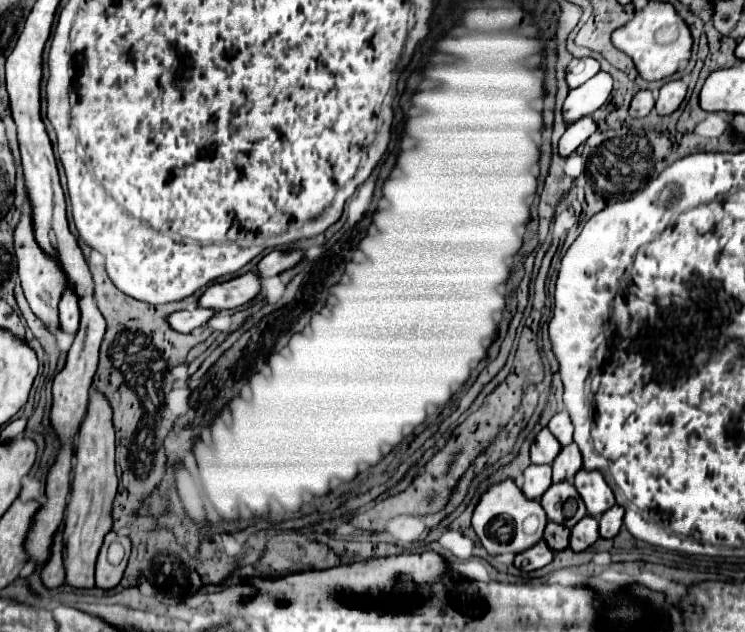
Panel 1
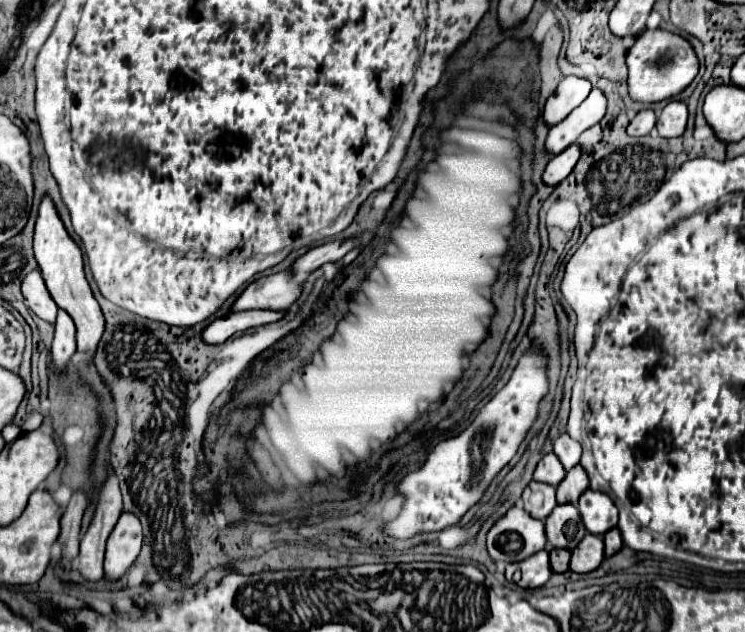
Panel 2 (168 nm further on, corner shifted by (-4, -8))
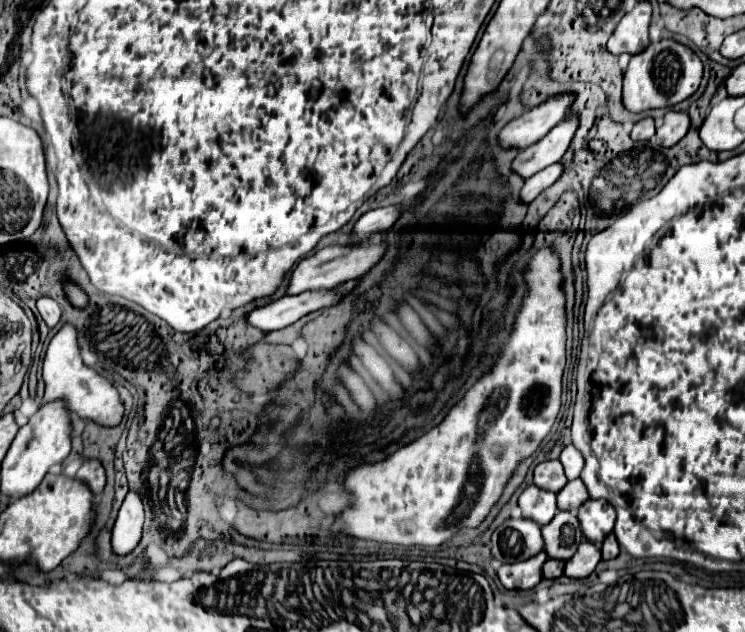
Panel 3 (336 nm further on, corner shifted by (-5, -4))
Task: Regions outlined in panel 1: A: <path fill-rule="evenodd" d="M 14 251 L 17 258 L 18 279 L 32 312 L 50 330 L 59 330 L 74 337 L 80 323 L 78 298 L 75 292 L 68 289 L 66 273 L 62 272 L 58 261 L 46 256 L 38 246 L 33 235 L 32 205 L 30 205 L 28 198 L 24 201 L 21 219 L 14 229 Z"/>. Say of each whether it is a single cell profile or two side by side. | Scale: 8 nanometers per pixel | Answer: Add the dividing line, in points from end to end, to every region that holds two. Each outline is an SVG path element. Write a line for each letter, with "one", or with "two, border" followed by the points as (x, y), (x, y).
A: two, border (67, 289), (60, 296), (57, 304), (59, 329)

